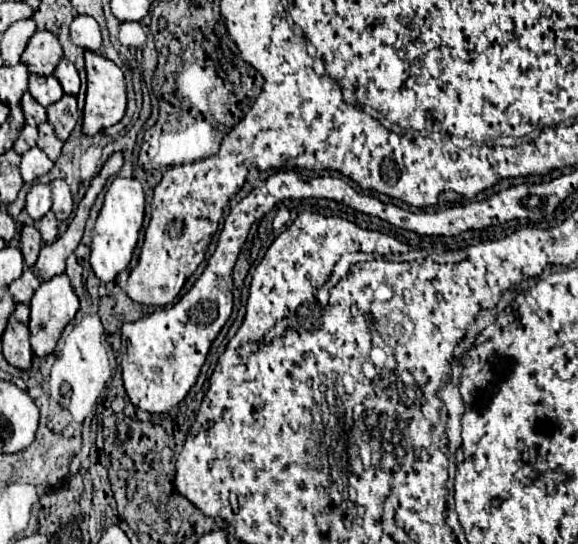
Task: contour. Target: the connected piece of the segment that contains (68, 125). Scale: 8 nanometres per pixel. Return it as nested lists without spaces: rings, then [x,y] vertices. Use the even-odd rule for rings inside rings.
[[[63,96],[59,102],[51,104],[47,108],[47,122],[53,126],[55,136],[65,142],[71,134],[71,130],[77,124],[77,100],[75,96]]]

